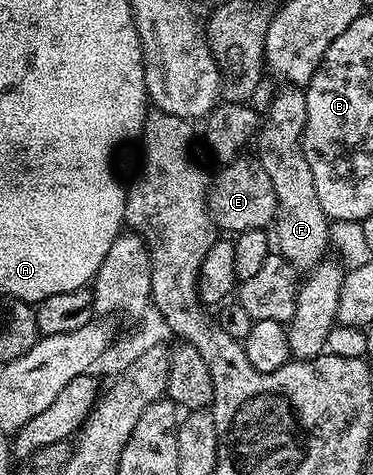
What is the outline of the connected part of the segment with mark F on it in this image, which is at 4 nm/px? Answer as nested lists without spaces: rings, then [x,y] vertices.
[[[285,86],[282,92],[274,94],[269,109],[263,112],[263,119],[255,136],[255,159],[263,166],[267,178],[271,178],[271,186],[275,186],[275,248],[279,255],[301,274],[308,273],[326,259],[325,250],[328,251],[331,246],[331,221],[323,206],[319,206],[319,194],[315,194],[315,177],[311,175],[311,166],[307,166],[307,158],[301,149],[301,135],[306,120],[307,102],[304,91],[297,86]]]

